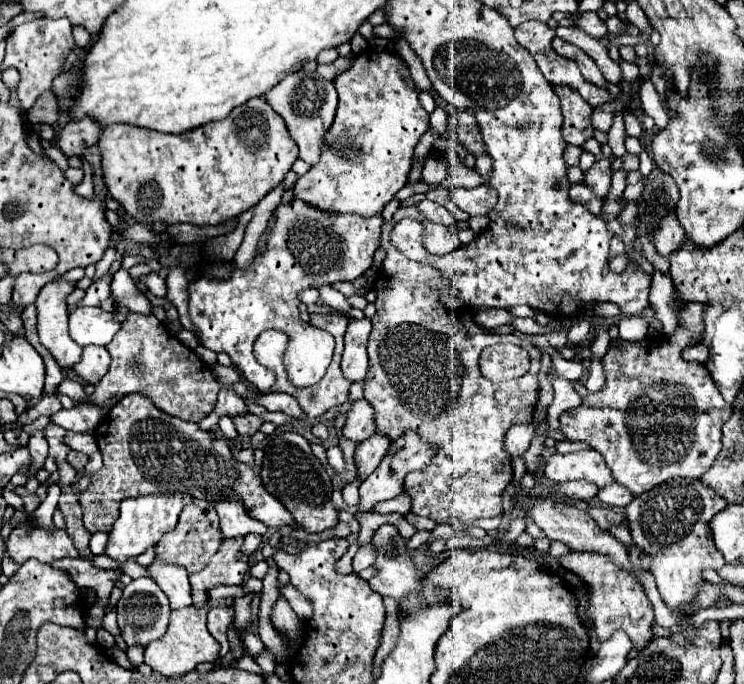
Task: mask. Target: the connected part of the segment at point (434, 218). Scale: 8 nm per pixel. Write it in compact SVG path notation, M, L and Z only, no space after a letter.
M422 200L422 202L418 204L418 210L420 210L422 216L424 216L426 220L430 220L430 222L444 224L444 226L452 226L452 224L456 224L456 218L454 218L444 206L440 206L440 204L436 204L436 202Z

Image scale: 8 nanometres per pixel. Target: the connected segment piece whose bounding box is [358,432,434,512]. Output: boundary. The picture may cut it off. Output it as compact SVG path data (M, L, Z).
M406 432L402 438L394 440L380 464L380 468L360 484L360 512L368 512L372 510L378 502L382 500L390 500L390 498L396 498L398 494L404 492L404 476L412 470L422 470L426 464L430 464L432 460L432 454L434 450L430 448L430 444L422 442L418 434L414 432Z

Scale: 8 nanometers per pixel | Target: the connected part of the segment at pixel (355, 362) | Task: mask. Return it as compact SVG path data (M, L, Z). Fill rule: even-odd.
M368 318L362 320L348 320L348 330L344 336L344 356L342 356L342 376L350 382L360 382L366 378L368 372L368 354L366 354L366 342L368 334L372 330L372 324Z

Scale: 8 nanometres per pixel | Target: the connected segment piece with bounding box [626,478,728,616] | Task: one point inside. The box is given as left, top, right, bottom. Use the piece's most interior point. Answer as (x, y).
(670, 523)

